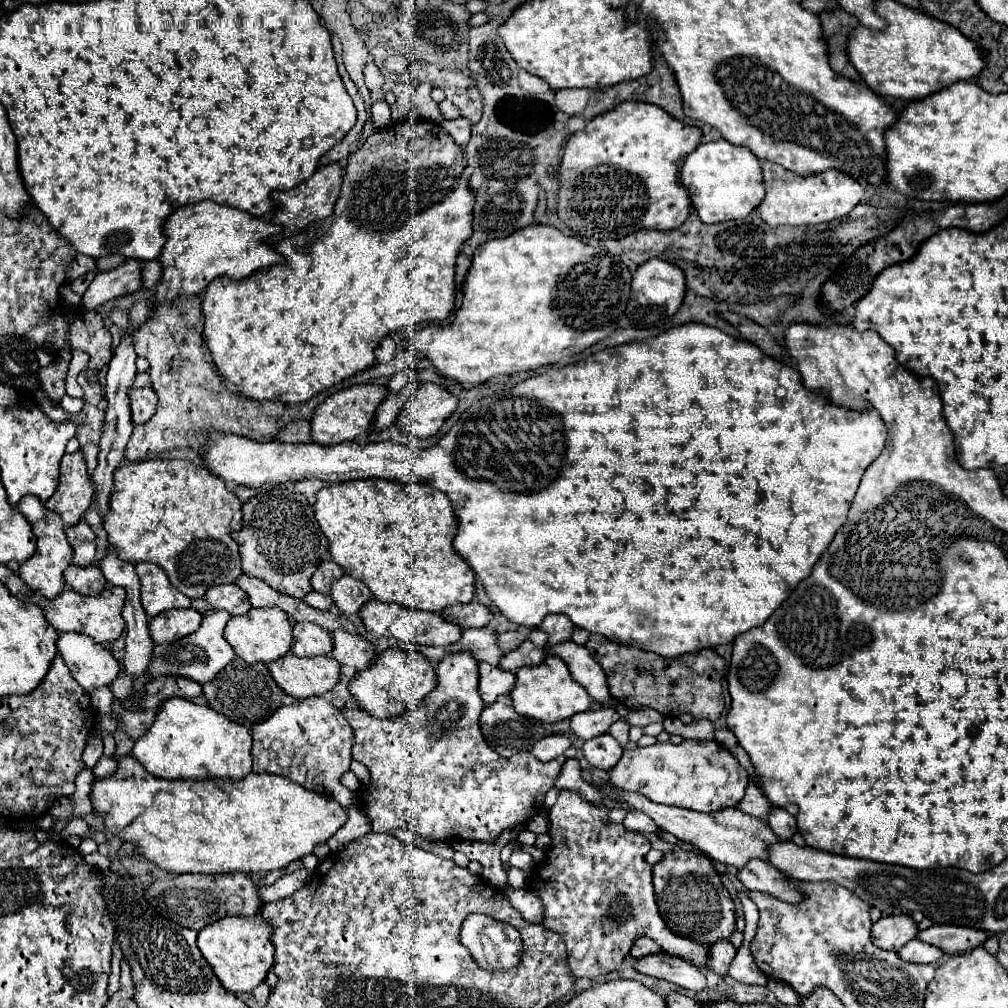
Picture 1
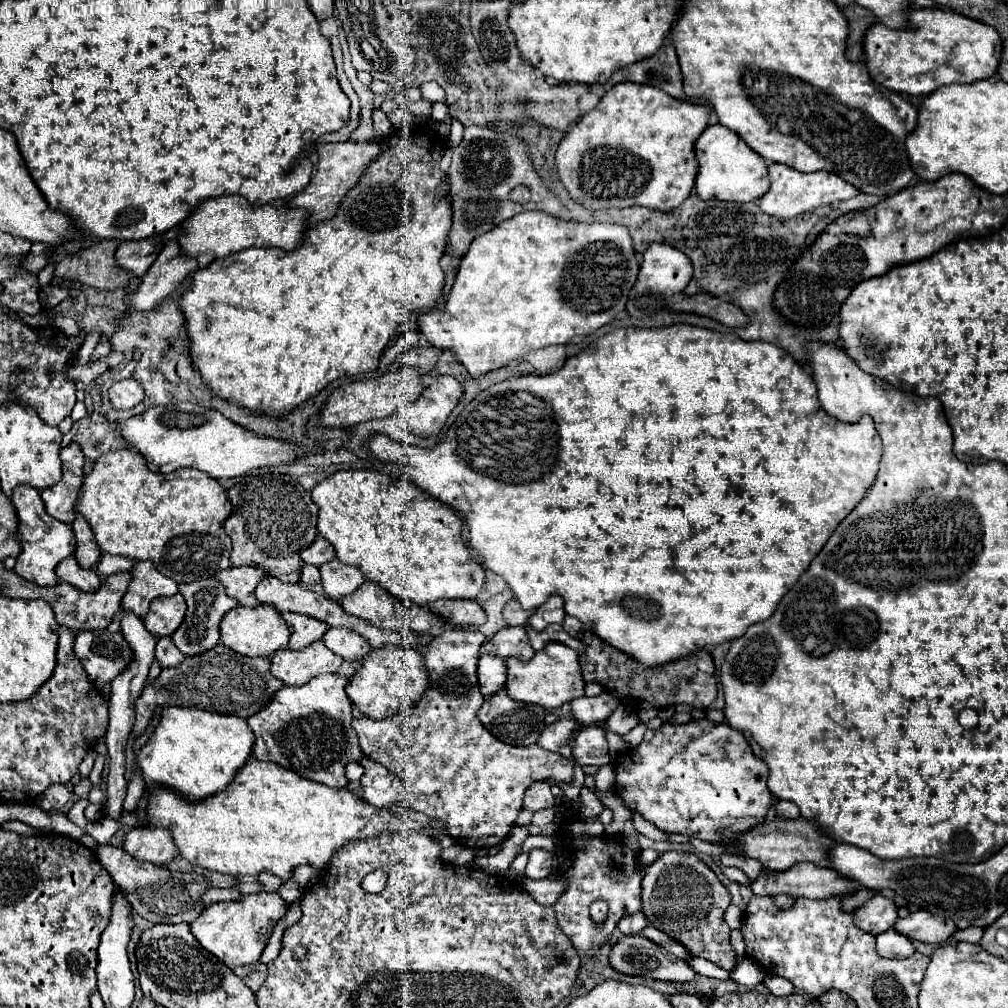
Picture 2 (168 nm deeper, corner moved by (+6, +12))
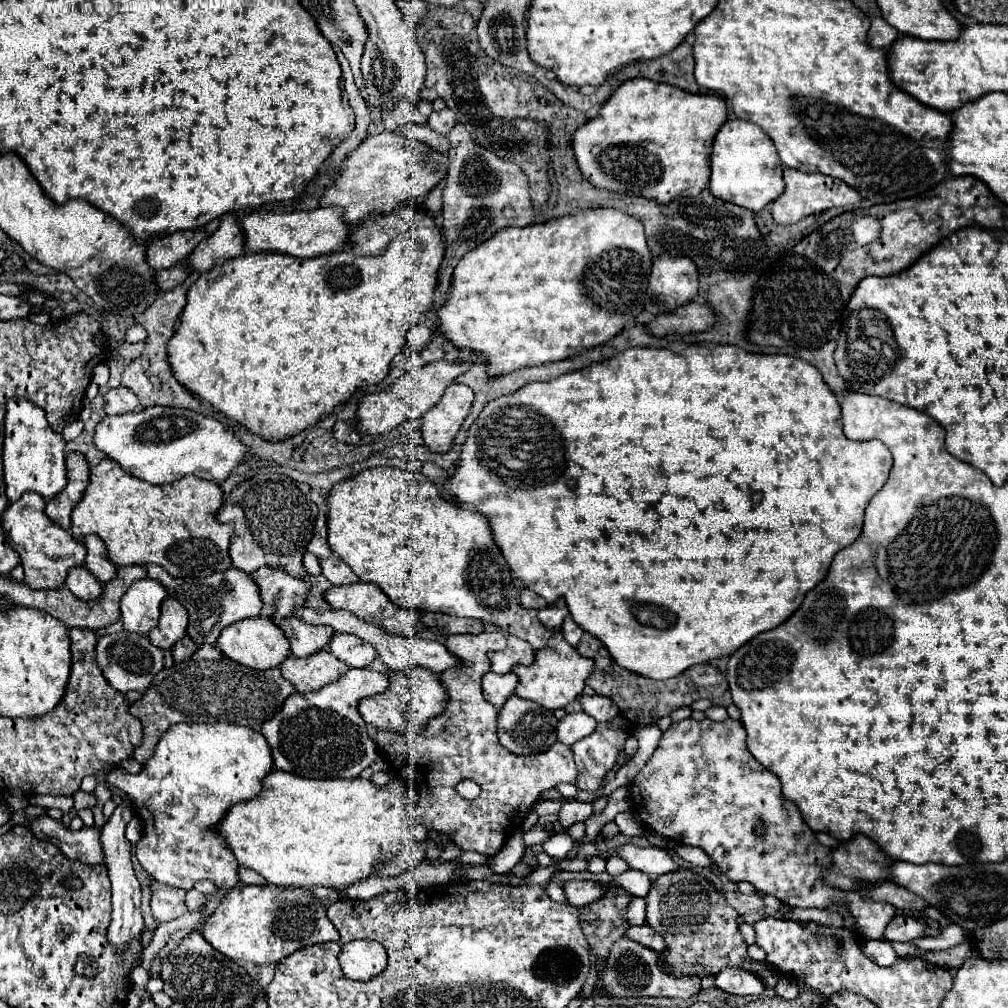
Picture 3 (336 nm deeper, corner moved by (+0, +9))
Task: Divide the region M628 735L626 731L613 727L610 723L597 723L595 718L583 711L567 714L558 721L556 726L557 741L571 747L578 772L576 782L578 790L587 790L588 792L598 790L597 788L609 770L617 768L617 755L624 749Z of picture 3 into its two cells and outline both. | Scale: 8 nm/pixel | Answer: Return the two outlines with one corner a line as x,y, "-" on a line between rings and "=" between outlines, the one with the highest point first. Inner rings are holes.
583,711
567,714
557,723
557,741
571,747
578,740
589,736
589,734
597,729
597,726
598,723
595,721
595,718
585,714
=
598,723
595,731
571,746
578,772
578,790
598,790
609,770
617,768
617,755
624,749
628,735
610,723

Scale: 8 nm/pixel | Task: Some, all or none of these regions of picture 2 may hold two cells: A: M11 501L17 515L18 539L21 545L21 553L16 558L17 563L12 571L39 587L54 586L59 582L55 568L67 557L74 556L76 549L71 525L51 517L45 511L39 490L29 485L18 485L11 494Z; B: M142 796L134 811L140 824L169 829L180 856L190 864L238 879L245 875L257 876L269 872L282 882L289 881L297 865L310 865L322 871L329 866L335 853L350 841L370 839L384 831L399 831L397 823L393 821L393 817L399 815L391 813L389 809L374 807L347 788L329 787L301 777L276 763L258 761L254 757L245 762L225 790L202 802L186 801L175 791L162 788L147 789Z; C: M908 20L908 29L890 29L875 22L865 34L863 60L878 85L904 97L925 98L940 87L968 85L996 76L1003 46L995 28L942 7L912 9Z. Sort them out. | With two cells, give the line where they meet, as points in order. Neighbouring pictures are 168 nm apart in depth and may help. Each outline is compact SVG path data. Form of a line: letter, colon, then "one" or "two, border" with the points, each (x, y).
A: one
B: one
C: one

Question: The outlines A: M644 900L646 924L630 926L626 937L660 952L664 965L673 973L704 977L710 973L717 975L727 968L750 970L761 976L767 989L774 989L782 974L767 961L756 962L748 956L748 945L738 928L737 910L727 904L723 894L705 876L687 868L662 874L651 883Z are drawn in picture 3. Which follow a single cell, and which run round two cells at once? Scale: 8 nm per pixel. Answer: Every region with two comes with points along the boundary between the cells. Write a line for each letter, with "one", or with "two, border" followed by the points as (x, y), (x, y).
A: two, border (646, 924), (657, 931), (664, 939), (667, 949), (660, 953)

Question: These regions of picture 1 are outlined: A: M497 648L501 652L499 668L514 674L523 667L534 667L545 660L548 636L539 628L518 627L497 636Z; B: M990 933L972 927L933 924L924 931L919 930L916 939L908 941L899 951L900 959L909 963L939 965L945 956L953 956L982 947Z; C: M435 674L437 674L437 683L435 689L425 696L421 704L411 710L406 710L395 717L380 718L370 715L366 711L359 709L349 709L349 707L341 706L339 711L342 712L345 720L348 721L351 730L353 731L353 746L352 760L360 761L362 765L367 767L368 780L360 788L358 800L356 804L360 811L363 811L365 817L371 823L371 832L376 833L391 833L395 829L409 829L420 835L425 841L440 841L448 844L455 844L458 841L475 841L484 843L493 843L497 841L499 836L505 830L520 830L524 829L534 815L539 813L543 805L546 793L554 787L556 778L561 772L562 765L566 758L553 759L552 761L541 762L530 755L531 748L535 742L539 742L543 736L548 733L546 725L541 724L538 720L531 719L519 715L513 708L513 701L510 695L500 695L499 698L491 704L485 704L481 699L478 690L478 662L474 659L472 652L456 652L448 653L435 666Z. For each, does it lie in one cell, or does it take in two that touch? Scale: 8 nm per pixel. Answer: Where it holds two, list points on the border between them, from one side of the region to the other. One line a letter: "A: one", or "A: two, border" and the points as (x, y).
A: two, border (530, 629), (514, 649), (502, 656)
B: two, border (916, 938), (934, 945), (946, 954)
C: two, border (486, 704), (478, 717), (479, 730), (484, 740), (504, 757), (521, 751), (529, 752)

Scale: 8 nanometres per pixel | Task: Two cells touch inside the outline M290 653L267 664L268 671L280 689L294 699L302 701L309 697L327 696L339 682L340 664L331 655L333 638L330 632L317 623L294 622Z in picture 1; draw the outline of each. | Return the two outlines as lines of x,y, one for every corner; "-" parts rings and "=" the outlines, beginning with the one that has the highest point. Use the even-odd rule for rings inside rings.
294,622
293,639
290,652
296,657
316,657
331,655
333,638
330,632
317,623
=
290,652
267,667
280,689
298,701
327,696
339,682
340,664
332,655
296,657

